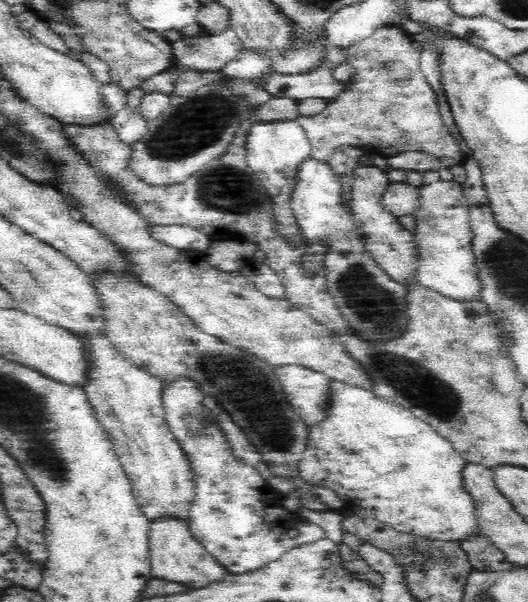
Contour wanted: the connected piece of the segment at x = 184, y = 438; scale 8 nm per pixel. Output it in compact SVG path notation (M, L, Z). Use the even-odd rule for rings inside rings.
M192 383L164 385L162 398L170 429L198 473L200 494L192 506L193 522L189 528L218 562L234 574L244 574L280 560L294 548L326 538L324 529L306 522L297 512L286 510L280 492L270 490L267 481L253 468L231 458L223 434L199 404L204 396Z

